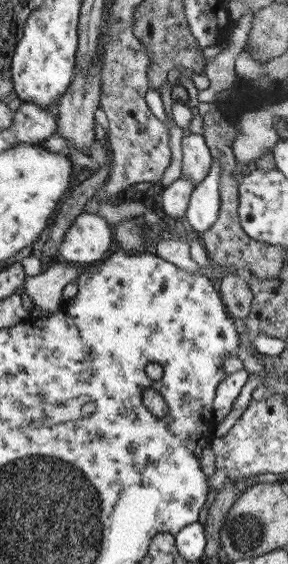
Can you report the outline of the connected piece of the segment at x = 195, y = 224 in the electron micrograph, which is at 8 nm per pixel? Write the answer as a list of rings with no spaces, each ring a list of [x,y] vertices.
[[[211,164],[211,170],[205,176],[203,184],[191,192],[185,220],[187,220],[187,224],[195,236],[209,232],[209,228],[215,224],[215,220],[219,216],[217,214],[219,212],[217,178],[219,178],[219,166]]]

